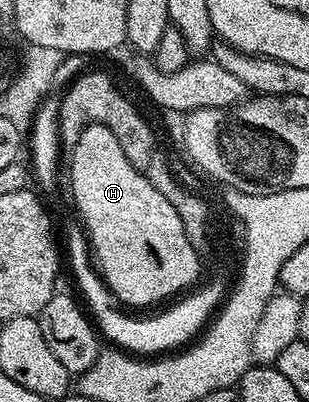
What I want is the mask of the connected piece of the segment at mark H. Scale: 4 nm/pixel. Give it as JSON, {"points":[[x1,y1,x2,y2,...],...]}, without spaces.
{"points":[[89,126,76,140,76,148,69,151,68,158,70,190,90,233,88,242,97,269,111,295,119,303,165,303,169,294,179,293,178,286,193,287,196,255,187,243,184,224,178,222,176,208,168,204,155,183,150,183,147,175,138,174,122,157,120,140,108,128]]}

